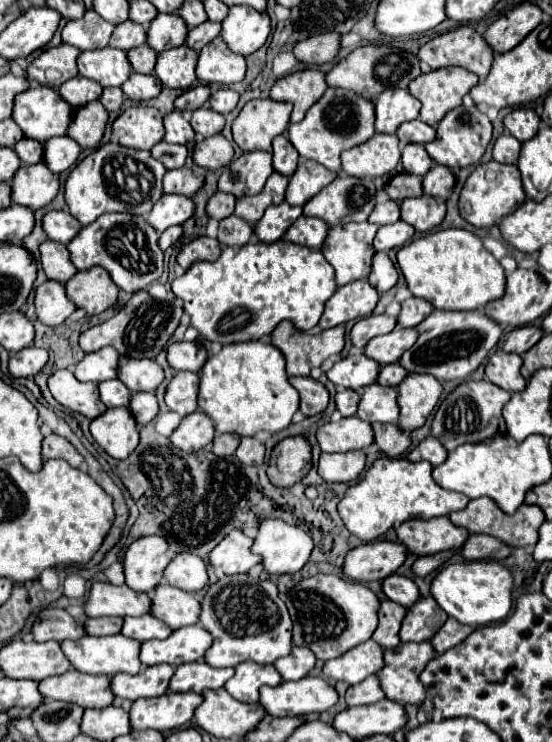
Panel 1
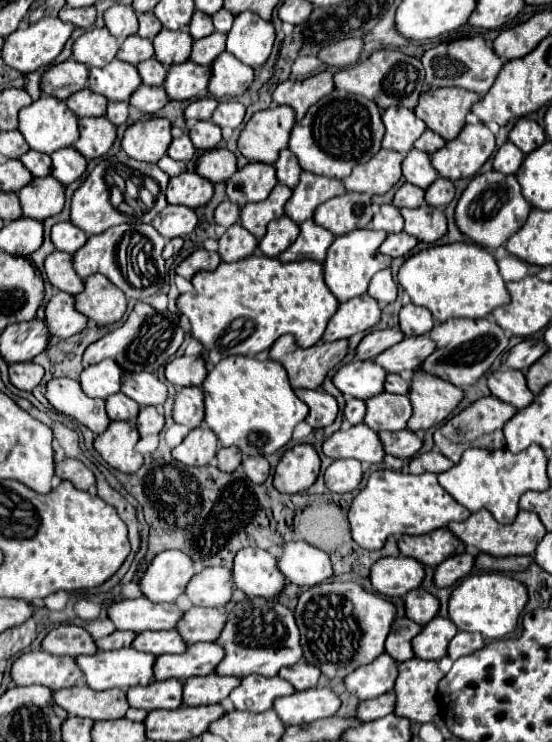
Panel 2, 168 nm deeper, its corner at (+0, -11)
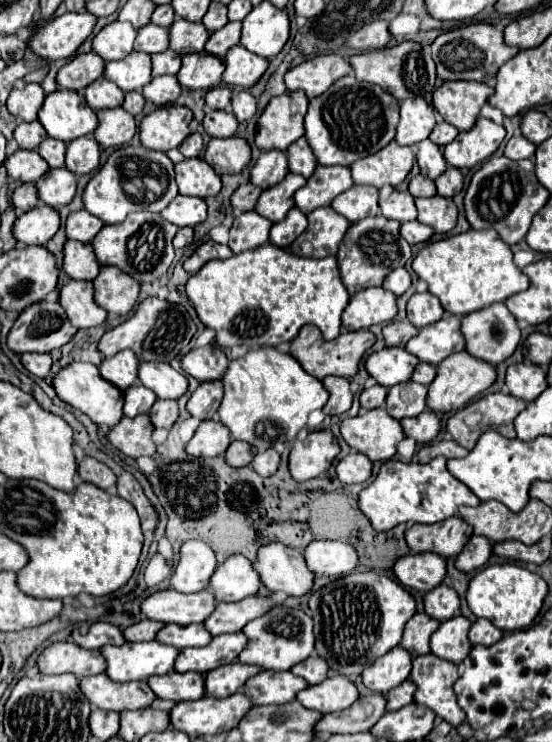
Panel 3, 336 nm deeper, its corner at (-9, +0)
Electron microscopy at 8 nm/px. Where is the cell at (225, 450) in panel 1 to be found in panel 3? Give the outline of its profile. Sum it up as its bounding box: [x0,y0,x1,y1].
[224,440,254,468]

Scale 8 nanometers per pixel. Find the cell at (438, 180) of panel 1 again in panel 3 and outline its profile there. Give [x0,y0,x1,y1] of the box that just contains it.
[436,166,464,198]

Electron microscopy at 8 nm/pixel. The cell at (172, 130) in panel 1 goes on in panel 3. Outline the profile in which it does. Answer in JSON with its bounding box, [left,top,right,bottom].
[180,132,204,158]

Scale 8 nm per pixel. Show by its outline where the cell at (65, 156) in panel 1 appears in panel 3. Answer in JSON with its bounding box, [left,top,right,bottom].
[66,136,100,174]

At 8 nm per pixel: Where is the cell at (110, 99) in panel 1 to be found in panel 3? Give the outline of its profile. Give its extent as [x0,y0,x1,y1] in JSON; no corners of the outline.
[122,92,144,116]

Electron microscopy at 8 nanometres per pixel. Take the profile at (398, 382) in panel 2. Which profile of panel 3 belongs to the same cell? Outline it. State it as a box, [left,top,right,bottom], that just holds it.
[410,362,436,386]

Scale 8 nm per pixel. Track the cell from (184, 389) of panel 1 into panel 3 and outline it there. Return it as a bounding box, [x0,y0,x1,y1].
[186,380,222,420]

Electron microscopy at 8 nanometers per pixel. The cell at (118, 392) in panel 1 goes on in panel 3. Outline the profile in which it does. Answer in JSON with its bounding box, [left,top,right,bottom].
[122,384,156,418]

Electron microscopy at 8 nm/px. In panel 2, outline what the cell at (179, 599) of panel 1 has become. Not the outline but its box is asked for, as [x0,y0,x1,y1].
[177,607,227,645]

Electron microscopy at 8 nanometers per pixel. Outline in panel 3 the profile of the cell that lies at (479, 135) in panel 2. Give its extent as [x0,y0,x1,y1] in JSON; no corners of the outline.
[444,116,504,168]

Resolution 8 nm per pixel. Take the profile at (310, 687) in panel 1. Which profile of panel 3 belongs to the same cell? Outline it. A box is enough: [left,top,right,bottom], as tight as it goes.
[296,674,358,714]

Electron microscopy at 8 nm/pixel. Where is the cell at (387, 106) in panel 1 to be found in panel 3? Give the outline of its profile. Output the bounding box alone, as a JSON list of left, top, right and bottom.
[396,96,434,146]

